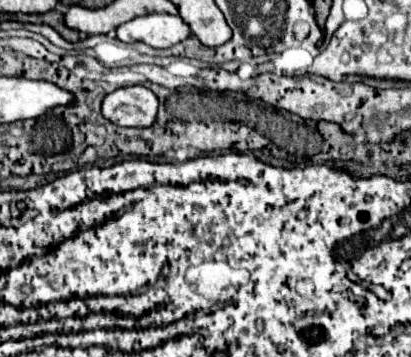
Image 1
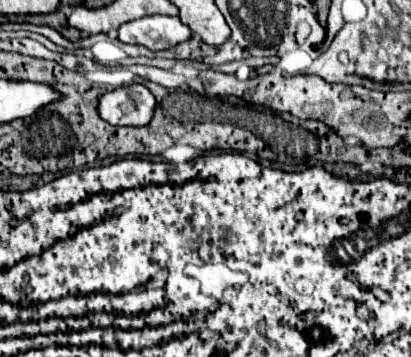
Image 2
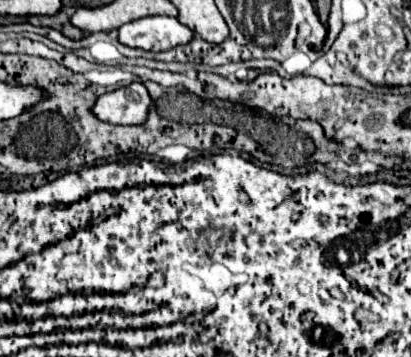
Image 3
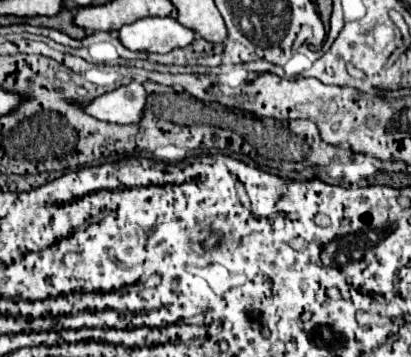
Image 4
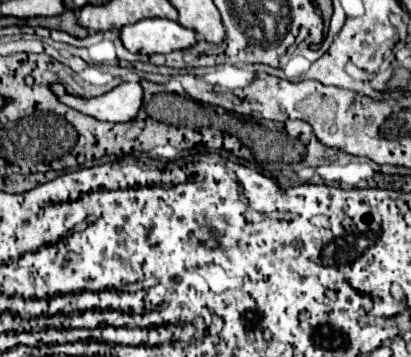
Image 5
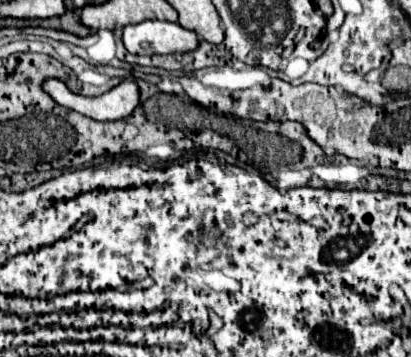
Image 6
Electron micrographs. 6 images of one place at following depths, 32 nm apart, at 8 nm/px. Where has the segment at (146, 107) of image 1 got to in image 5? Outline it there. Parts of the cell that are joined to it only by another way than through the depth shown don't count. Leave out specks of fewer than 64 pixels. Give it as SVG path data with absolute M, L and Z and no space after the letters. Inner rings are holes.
M122 82L120 86L96 98L68 96L62 84L52 84L52 92L56 92L56 96L60 96L60 100L64 100L64 104L68 104L70 108L106 122L130 122L142 106L140 82Z

